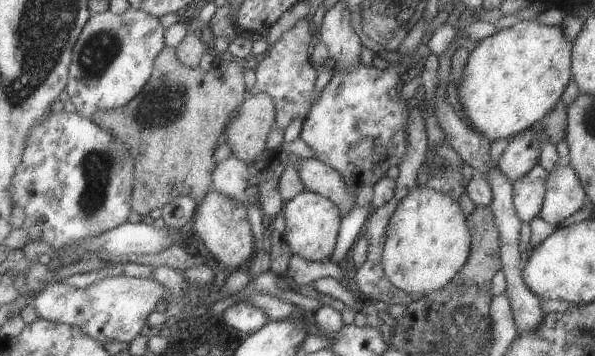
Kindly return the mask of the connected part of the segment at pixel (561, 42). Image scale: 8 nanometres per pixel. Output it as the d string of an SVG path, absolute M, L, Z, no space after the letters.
M520 20L514 25L507 28L502 28L498 32L483 38L476 46L473 46L468 51L466 64L461 73L461 78L457 84L457 96L461 107L460 117L466 121L476 132L486 137L489 141L496 139L504 139L517 134L519 131L530 127L532 123L540 121L540 119L554 107L556 101L559 100L563 87L570 81L571 78L571 43L566 41L562 36L559 26L545 26L534 20Z

